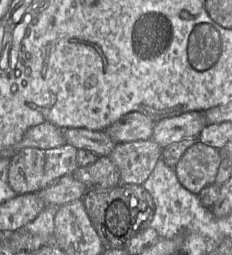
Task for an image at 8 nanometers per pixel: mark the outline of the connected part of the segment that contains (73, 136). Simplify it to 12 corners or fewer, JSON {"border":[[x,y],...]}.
{"border":[[61,128],[67,144],[108,157],[116,143],[103,130]]}

